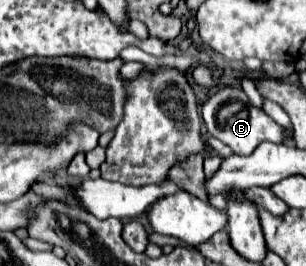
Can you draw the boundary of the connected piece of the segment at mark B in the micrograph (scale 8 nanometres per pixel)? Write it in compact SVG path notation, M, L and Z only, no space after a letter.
M239 86L221 88L215 96L211 96L203 104L201 114L203 114L203 120L205 120L207 132L213 138L227 144L239 156L249 156L263 140L269 140L269 138L283 140L283 136L285 136L285 140L289 140L285 130L281 130L281 126L277 126L277 122L273 122L273 118L269 118L263 110L251 106L249 98L245 96L245 92Z

